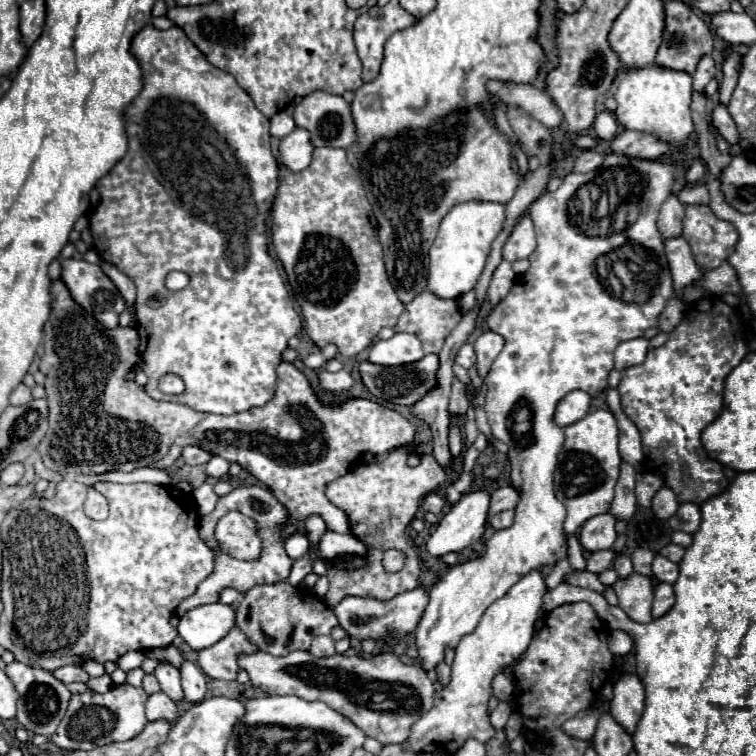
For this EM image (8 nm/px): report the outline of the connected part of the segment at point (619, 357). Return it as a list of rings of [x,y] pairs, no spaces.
[[[633,338],[633,340],[621,342],[621,346],[617,346],[617,350],[615,350],[615,370],[621,372],[629,366],[641,364],[645,360],[647,346],[649,346],[649,342],[645,338]]]

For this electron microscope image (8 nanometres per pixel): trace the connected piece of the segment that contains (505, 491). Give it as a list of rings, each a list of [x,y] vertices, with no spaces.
[[[499,486],[493,490],[491,494],[491,510],[489,510],[489,516],[501,512],[501,510],[509,510],[509,508],[515,508],[519,502],[519,490],[515,486]]]

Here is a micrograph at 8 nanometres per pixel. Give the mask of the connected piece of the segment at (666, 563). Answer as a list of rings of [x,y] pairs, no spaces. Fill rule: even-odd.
[[[655,556],[653,560],[653,576],[659,580],[659,582],[667,582],[667,584],[673,584],[679,576],[679,566],[667,558],[661,558],[661,556]]]

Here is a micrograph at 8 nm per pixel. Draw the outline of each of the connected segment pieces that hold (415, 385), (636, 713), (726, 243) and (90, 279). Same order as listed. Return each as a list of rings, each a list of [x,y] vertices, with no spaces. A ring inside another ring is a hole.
[[[427,354],[425,358],[413,362],[413,364],[403,364],[403,366],[377,366],[371,362],[363,362],[359,372],[363,378],[363,384],[367,390],[391,404],[401,404],[401,406],[413,406],[419,402],[427,392],[431,392],[437,386],[437,370],[439,370],[439,356],[437,354]]]
[[[623,674],[613,688],[611,714],[613,718],[633,734],[637,726],[637,718],[641,718],[645,702],[645,686],[637,674]]]
[[[705,204],[685,206],[683,238],[691,246],[691,254],[701,270],[713,270],[729,258],[737,244],[735,228],[719,220]]]
[[[73,258],[63,260],[61,278],[65,286],[69,286],[73,298],[105,328],[119,326],[119,316],[125,310],[125,300],[97,264]]]

